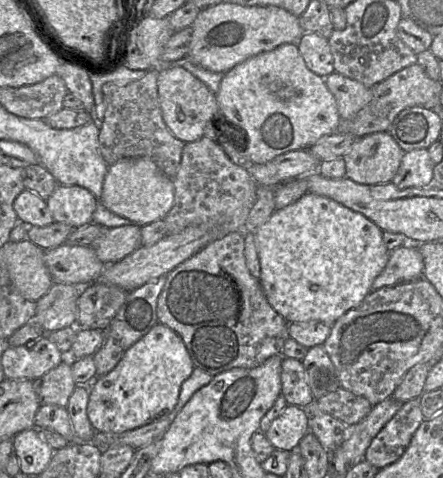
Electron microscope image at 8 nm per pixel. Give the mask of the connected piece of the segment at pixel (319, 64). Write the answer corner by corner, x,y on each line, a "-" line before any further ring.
303,33
298,40
298,49
308,69
315,74
326,78
335,72
328,39
316,33

